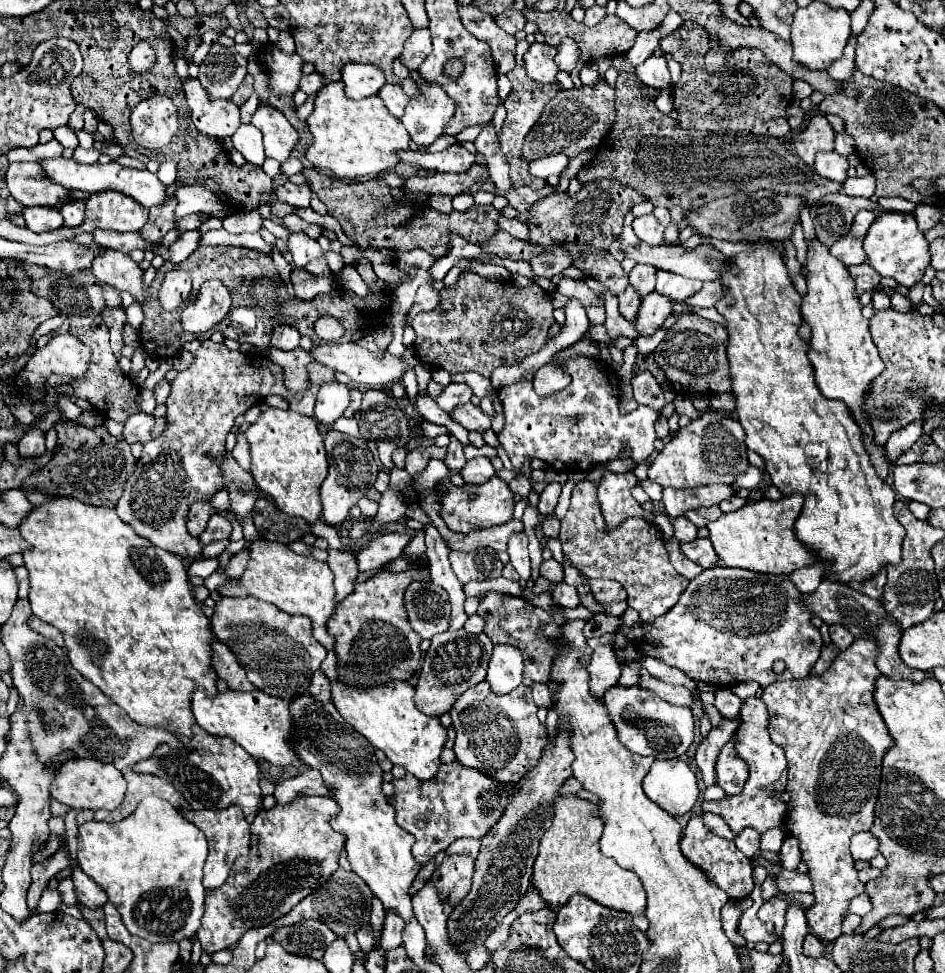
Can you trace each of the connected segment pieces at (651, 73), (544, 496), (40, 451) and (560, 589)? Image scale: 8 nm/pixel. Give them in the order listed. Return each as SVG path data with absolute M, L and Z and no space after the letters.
M651 56L641 66L635 68L635 76L653 88L671 88L671 76L667 70L667 60L663 56Z
M553 482L547 484L547 488L545 488L545 490L541 492L541 496L539 496L538 510L541 514L547 515L554 512L561 488L562 486L559 483Z
M29 430L17 442L17 450L21 458L41 458L45 454L45 434L41 430Z
M565 582L553 586L551 596L553 596L553 602L563 608L579 608L581 606L581 598L579 598L575 586L569 586Z

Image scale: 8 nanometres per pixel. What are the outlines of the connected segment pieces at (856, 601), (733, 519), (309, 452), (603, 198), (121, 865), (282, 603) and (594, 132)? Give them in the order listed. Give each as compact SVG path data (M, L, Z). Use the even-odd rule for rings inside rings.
M823 578L819 588L811 594L801 594L803 604L807 606L807 610L815 616L819 616L825 624L843 624L853 636L867 636L867 634L875 634L875 638L879 640L881 646L881 654L877 658L877 666L883 674L895 678L895 680L903 680L903 678L911 678L915 682L923 680L927 676L927 672L915 672L911 668L907 668L897 652L899 646L899 638L901 638L901 628L893 624L893 620L883 612L881 604L877 604L877 600L847 588L847 584L839 582L839 580L831 580L831 578Z
M783 496L779 500L759 500L749 502L741 510L723 514L715 522L707 524L709 528L709 540L721 558L723 566L729 568L743 568L753 570L761 574L789 574L797 568L811 566L817 562L817 556L811 548L807 548L803 542L795 536L795 520L803 506L803 496Z
M267 408L245 432L251 446L251 474L259 490L269 494L275 506L289 514L301 516L309 524L319 520L319 486L327 476L327 456L323 438L311 416L291 410Z
M609 178L585 184L577 196L569 196L565 192L549 194L537 200L529 208L529 214L531 214L531 218L527 220L529 238L541 244L563 242L569 238L569 240L579 240L581 244L591 244L593 248L605 250L607 240L611 240L611 236L621 234L625 214L641 200L645 198L639 196L635 190L621 186L619 182L609 180Z
M157 796L143 798L137 810L119 822L91 820L79 826L79 866L107 892L125 928L149 942L179 942L195 936L203 916L201 878L207 856L205 834Z
M255 540L247 544L249 558L247 568L239 578L231 578L217 592L221 596L239 596L239 598L257 598L275 604L287 614L303 614L311 620L313 636L327 650L333 650L333 636L327 634L327 620L331 618L337 602L333 588L333 572L327 562L319 562L313 556L305 558L295 554L287 544L271 540Z
M605 82L595 86L579 86L571 90L559 90L551 102L545 106L537 124L529 130L523 140L523 160L533 162L543 156L551 156L563 152L567 158L575 158L587 148L597 146L615 120L615 90L609 88Z

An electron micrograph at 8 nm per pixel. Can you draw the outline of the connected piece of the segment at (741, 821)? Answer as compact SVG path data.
M747 698L741 706L741 718L743 724L737 728L737 754L749 764L749 780L745 784L745 790L737 796L727 796L721 801L703 802L701 810L703 812L711 812L711 814L719 814L729 828L739 834L743 832L743 828L753 828L759 834L767 832L771 828L781 826L783 818L785 818L785 810L787 804L779 798L775 798L775 792L785 792L787 786L787 762L785 762L785 754L783 748L779 748L777 744L771 742L771 738L767 736L767 708L759 698Z

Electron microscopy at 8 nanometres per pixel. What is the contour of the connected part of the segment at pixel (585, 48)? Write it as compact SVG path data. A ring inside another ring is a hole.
M567 14L567 30L565 37L573 38L581 50L581 62L591 62L601 56L613 56L627 52L637 32L627 28L623 20L616 15L607 15L596 26L590 28L583 23L577 23Z

